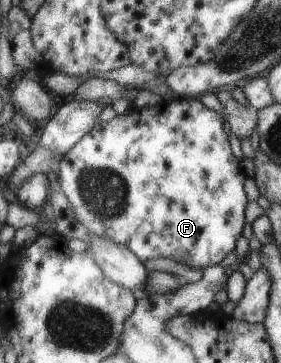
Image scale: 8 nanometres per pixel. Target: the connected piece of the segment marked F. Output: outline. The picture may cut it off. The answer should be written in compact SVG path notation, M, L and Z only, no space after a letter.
M176 97L175 101L158 103L154 106L134 108L130 113L116 115L103 124L96 124L71 150L68 150L59 166L59 176L63 192L66 194L71 207L74 208L77 220L91 234L110 238L119 244L128 246L137 256L148 265L156 258L170 258L189 265L192 269L203 269L219 263L226 264L232 258L239 236L245 228L245 208L251 204L245 192L247 174L239 166L237 156L229 144L229 130L223 114L209 110L199 100Z

